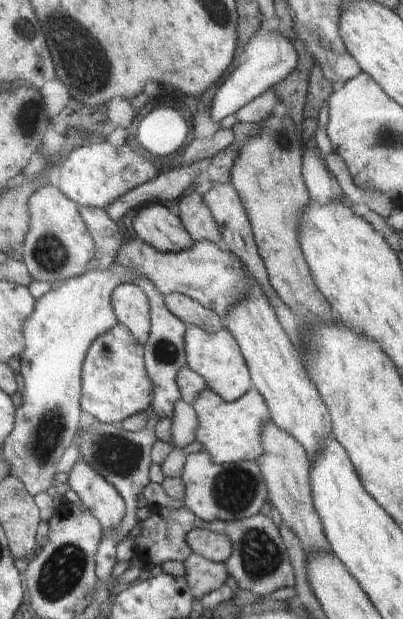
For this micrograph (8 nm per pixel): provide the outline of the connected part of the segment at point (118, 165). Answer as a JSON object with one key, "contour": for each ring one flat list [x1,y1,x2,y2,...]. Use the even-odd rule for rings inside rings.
{"contour":[[90,141,88,144,74,148,59,167,58,188,65,192,79,206,106,209,116,201,116,197,134,189,136,185,149,182,158,175,158,167,146,161,132,147,123,144,112,147,106,141]]}

